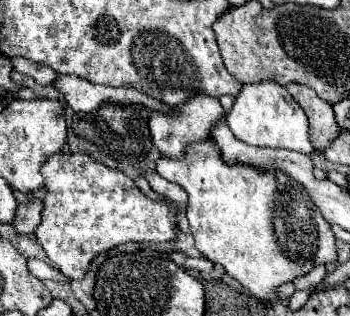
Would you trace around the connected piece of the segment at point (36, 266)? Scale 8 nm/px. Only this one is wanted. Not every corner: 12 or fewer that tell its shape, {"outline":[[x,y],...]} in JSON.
{"outline":[[29,260],[29,270],[41,280],[59,284],[71,282],[45,260]]}

